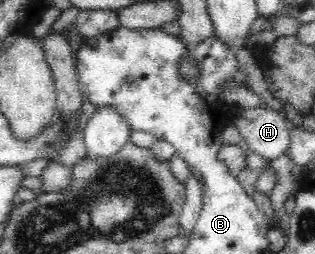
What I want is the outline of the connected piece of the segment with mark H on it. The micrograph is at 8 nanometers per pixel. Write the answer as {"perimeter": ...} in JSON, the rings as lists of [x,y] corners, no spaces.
{"perimeter":[[[266,106],[261,109],[238,109],[232,124],[237,126],[251,151],[270,162],[285,154],[290,144],[291,123],[278,111]]]}

